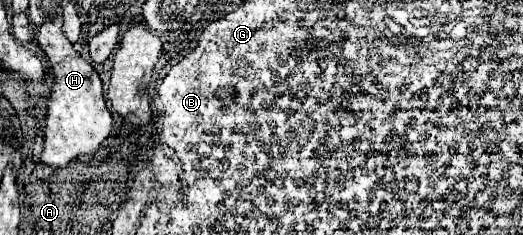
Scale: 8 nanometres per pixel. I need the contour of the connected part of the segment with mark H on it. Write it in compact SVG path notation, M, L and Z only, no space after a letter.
M62 18L44 22L38 28L38 46L44 50L50 70L54 74L54 86L48 98L48 114L44 126L44 150L42 162L54 168L66 166L80 154L94 152L112 130L112 114L106 108L102 96L102 82L96 70L72 48L70 40L62 34Z

